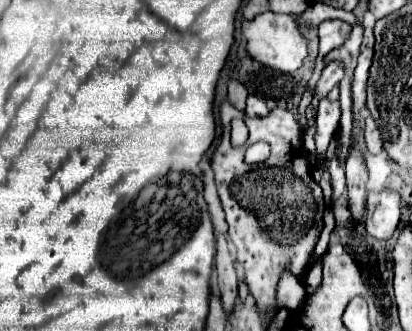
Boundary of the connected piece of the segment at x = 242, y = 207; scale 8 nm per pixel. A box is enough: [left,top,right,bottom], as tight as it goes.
[211,102,323,312]

